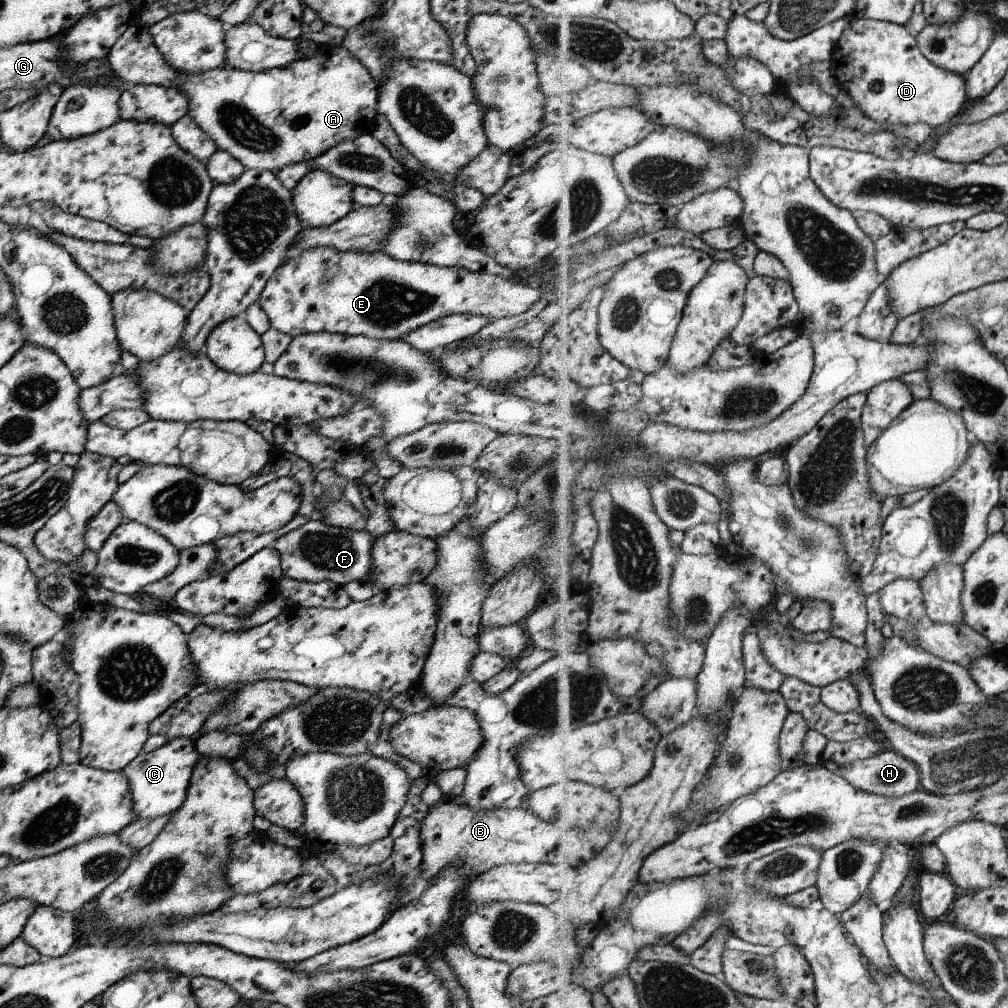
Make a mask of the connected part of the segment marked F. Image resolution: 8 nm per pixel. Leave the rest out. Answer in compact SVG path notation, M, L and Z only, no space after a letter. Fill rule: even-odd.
M311 519L280 536L271 547L279 553L283 577L312 583L331 581L343 586L351 580L360 582L368 577L372 541L364 529L334 527Z

